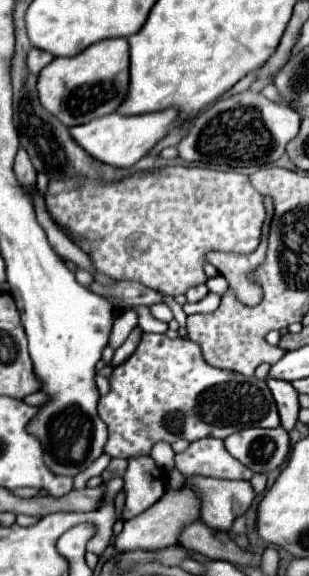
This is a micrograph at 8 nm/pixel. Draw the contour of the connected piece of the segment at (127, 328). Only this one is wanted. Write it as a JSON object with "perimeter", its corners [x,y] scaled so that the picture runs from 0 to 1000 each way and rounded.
{"perimeter":[[[417,536],[405,540],[385,554],[372,554],[372,564],[366,564],[366,575],[359,575],[359,589],[353,589],[353,599],[366,606],[379,606],[405,589],[411,582],[430,575],[430,568],[447,561],[447,545],[437,536]]]}

